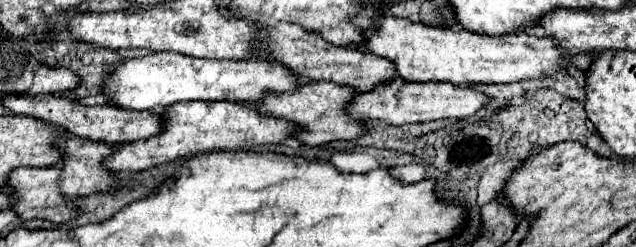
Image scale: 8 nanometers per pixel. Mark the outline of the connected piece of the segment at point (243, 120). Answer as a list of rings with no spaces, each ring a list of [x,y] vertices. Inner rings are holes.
[[[182,101],[164,107],[162,111],[162,131],[158,135],[152,135],[144,141],[132,141],[132,143],[122,143],[112,147],[112,155],[106,157],[104,167],[110,169],[112,173],[120,171],[144,171],[162,163],[172,163],[182,157],[192,157],[198,153],[210,153],[210,151],[240,151],[240,149],[252,149],[258,145],[268,145],[268,143],[280,143],[290,135],[288,125],[284,121],[276,121],[276,117],[256,117],[252,113],[250,105],[242,103],[230,103],[230,101]]]

